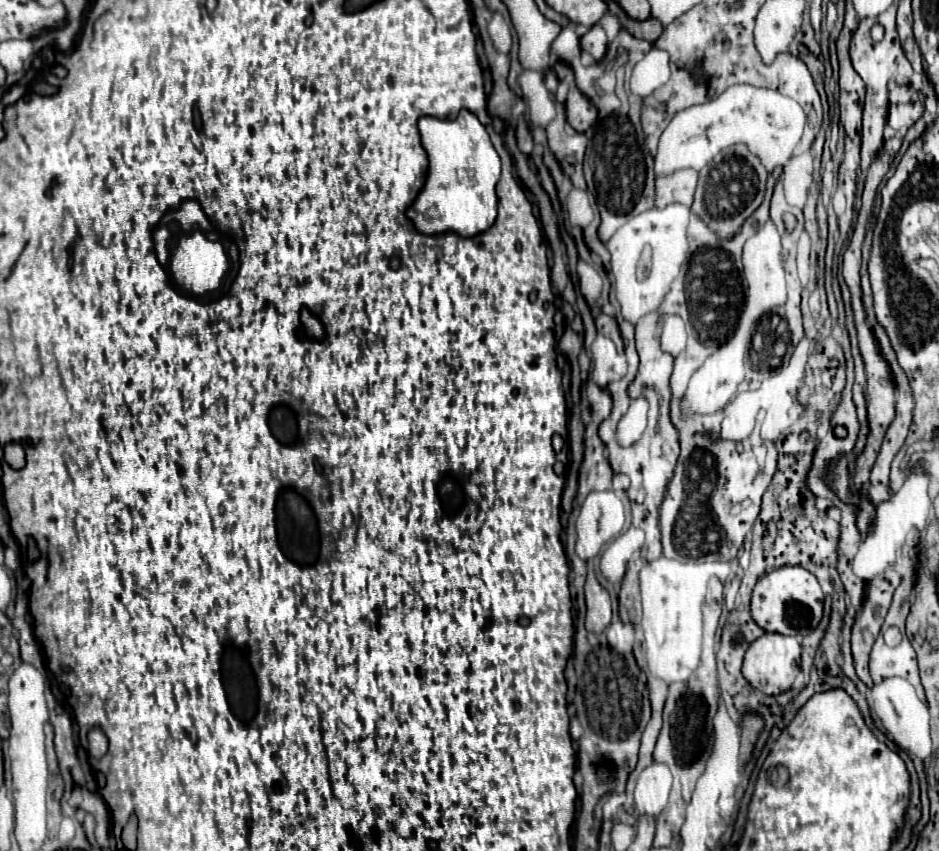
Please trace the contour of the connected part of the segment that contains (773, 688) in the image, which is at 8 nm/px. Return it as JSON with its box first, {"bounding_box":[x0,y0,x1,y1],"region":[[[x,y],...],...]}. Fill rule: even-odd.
{"bounding_box":[742,633,800,695],"region":[[[764,633],[748,647],[742,663],[744,679],[764,695],[780,695],[788,691],[800,671],[800,643],[780,633]]]}

